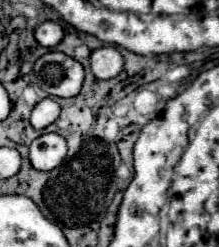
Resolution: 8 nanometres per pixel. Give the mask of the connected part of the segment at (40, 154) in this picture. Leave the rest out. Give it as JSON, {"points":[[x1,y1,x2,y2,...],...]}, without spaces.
{"points":[[57,133,41,135,41,137,37,137,29,145,31,165,35,169,39,169,39,171,51,171,51,169,55,169,63,161,65,155,67,155,67,143]]}

